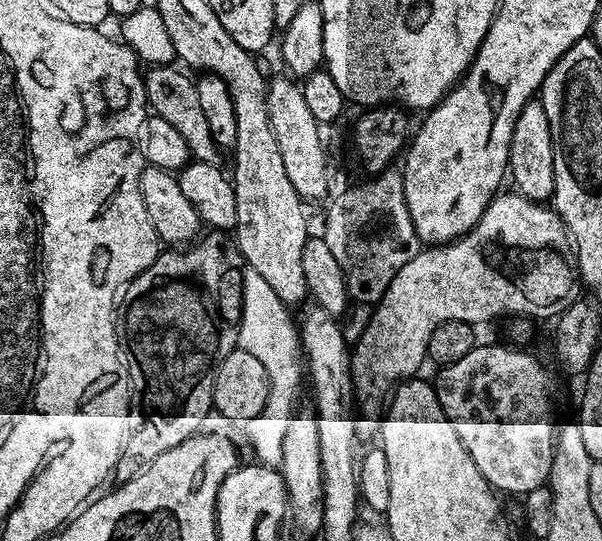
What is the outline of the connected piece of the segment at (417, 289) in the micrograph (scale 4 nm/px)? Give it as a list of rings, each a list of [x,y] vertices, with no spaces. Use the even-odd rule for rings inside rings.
[[[518,192],[504,193],[497,193],[493,197],[484,215],[461,238],[421,249],[414,260],[410,260],[410,264],[402,264],[398,276],[390,280],[386,292],[375,303],[373,310],[376,311],[372,319],[365,324],[360,339],[354,342],[350,350],[352,389],[357,403],[364,402],[365,408],[372,410],[376,402],[383,403],[401,382],[419,375],[420,365],[425,365],[428,357],[430,332],[434,332],[434,328],[446,320],[481,324],[491,318],[500,318],[504,313],[523,316],[528,320],[551,319],[557,307],[573,297],[574,254],[570,249],[568,227],[551,205],[531,202]]]

